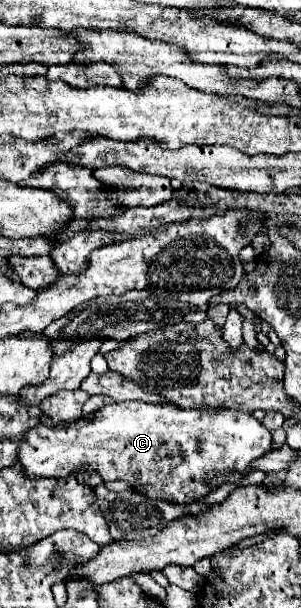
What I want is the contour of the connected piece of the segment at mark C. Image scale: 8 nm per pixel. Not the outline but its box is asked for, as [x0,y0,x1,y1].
[18,401,270,505]

